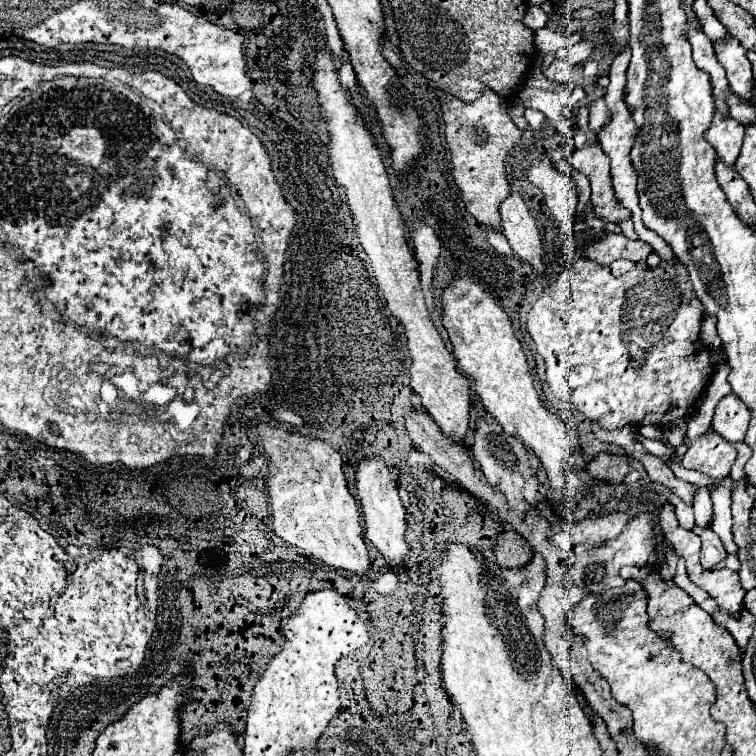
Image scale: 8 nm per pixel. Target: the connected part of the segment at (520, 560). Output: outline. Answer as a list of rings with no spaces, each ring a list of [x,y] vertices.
[[[508,529],[508,531],[498,535],[498,541],[496,541],[496,563],[500,567],[506,567],[506,569],[522,567],[522,565],[526,565],[532,559],[532,555],[534,555],[532,547],[514,529]]]

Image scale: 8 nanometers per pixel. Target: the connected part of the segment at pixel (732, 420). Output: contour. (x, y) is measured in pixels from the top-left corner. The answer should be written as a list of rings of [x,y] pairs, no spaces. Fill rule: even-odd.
[[[734,393],[726,395],[718,405],[712,417],[712,429],[728,441],[744,441],[750,421],[750,411],[742,399]]]

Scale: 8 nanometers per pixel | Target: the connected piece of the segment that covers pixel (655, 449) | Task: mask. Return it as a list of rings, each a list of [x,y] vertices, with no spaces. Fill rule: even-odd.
[[[638,434],[636,439],[643,444],[647,452],[650,452],[661,458],[669,458],[672,455],[672,451],[658,440],[647,439],[641,434]]]

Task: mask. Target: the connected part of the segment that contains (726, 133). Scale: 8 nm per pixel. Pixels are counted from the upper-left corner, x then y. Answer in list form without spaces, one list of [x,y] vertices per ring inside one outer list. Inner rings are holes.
[[[714,109],[714,117],[710,127],[704,133],[706,141],[716,149],[718,159],[730,167],[734,167],[734,161],[738,157],[738,149],[742,147],[744,137],[744,125],[740,125],[734,119],[728,119],[718,109]]]

